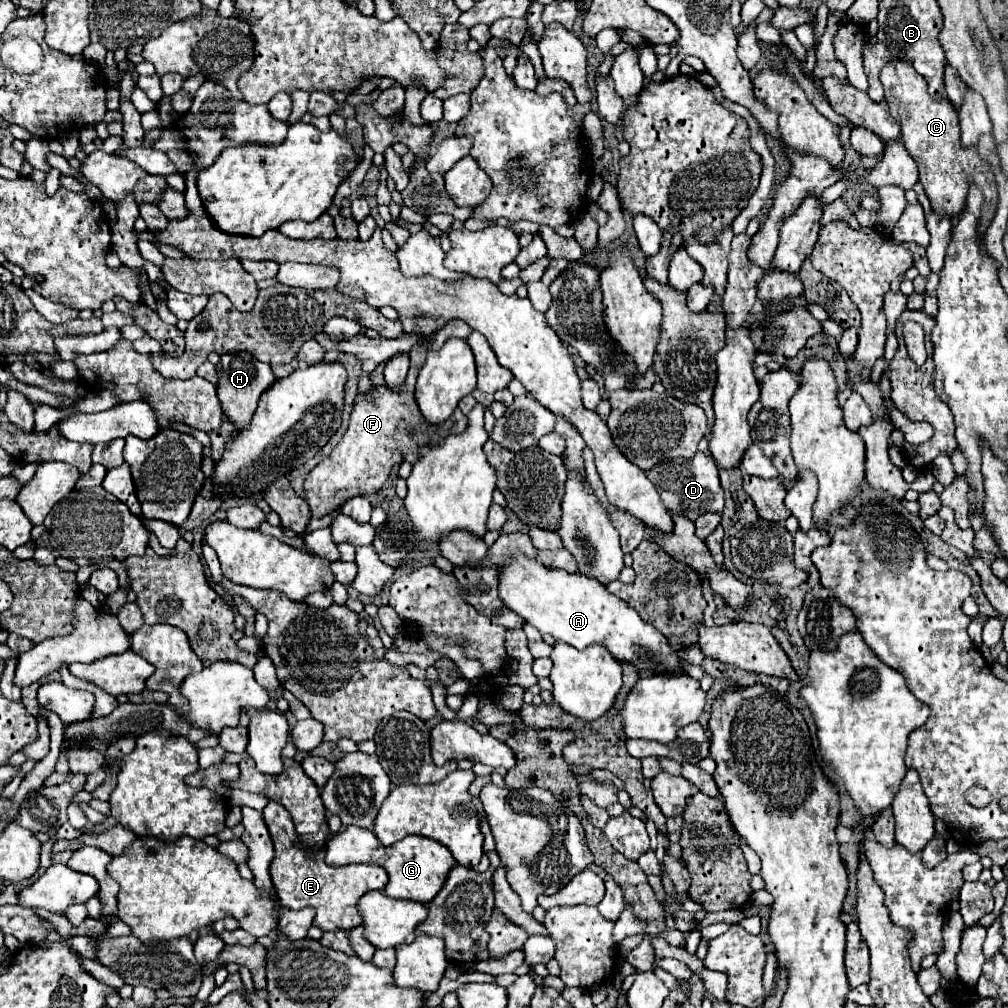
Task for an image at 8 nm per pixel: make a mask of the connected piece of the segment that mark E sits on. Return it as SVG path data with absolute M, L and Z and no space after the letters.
M269 801L263 809L263 819L271 833L275 845L275 859L271 861L271 881L281 905L289 909L305 909L313 907L317 911L313 925L321 931L339 931L339 929L353 929L363 923L359 915L357 901L373 889L383 889L387 885L387 871L377 865L343 865L343 867L329 867L323 861L323 849L315 855L305 855L303 847L297 841L293 821L289 813L277 803Z

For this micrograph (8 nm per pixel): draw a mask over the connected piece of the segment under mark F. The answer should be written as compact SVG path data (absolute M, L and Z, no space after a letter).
M419 345L417 349L413 349L413 353L409 353L411 369L399 393L391 391L389 387L377 387L373 389L371 395L363 395L363 393L357 395L349 429L345 431L343 439L335 445L329 457L323 457L323 461L317 463L313 471L309 471L305 479L305 501L311 509L311 517L321 519L333 513L335 509L339 509L351 497L377 493L387 481L387 475L393 465L401 463L403 459L411 463L419 459L419 443L421 447L433 445L443 441L447 435L463 433L467 429L469 419L461 413L461 409L455 409L449 421L441 423L441 439L433 439L435 425L429 425L421 417L413 397L415 379L421 365L425 363L425 355L427 355L425 345Z

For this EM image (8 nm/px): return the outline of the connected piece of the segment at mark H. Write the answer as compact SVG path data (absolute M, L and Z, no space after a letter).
M225 353L225 355L221 355L221 361L217 365L217 375L219 375L217 397L219 397L221 409L227 415L227 419L237 427L237 431L243 431L251 423L259 397L267 389L271 389L271 385L275 383L271 367L267 363L257 361L249 353Z

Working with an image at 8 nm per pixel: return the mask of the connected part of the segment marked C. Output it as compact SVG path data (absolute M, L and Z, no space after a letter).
M891 59L891 63L881 71L881 83L885 87L885 101L889 105L891 117L901 125L903 145L919 167L919 183L923 185L933 211L939 217L949 217L955 221L965 209L969 187L975 185L983 193L985 203L981 207L977 225L979 239L983 241L985 229L991 225L997 209L997 185L993 181L993 173L989 173L989 165L977 157L977 151L961 147L959 117L955 107L947 97L941 101L933 99L927 91L927 81L915 73L909 61Z

